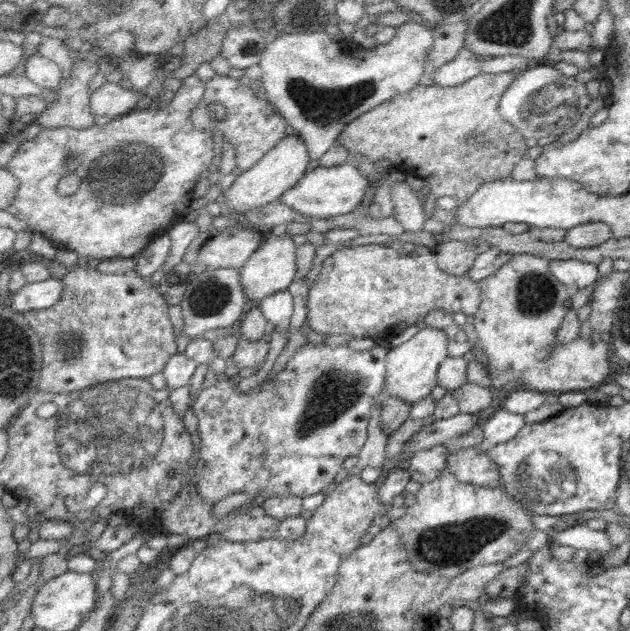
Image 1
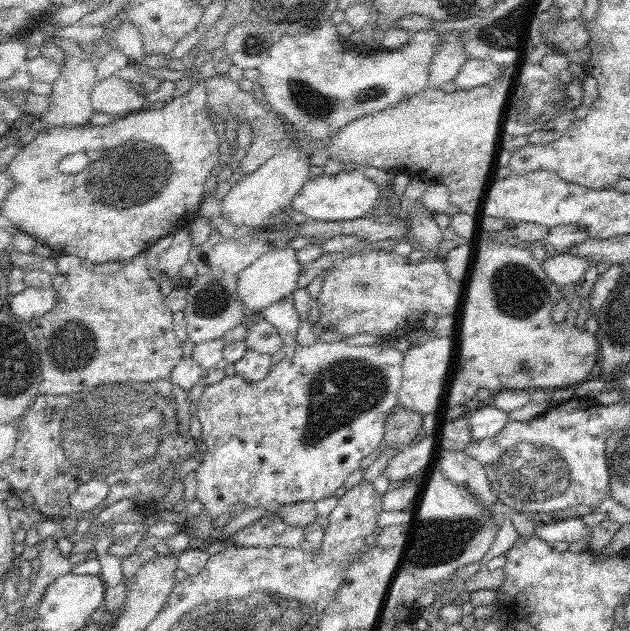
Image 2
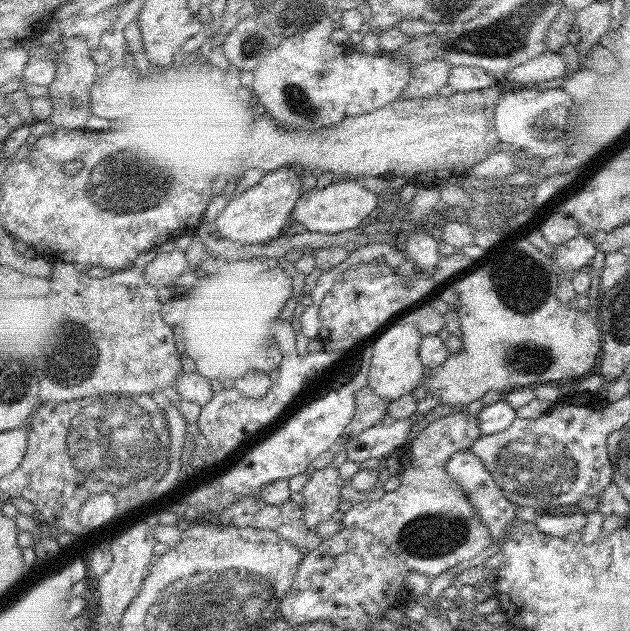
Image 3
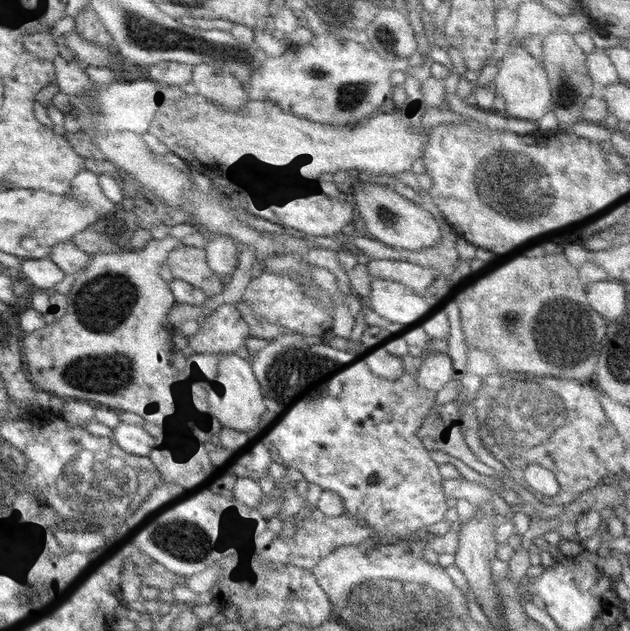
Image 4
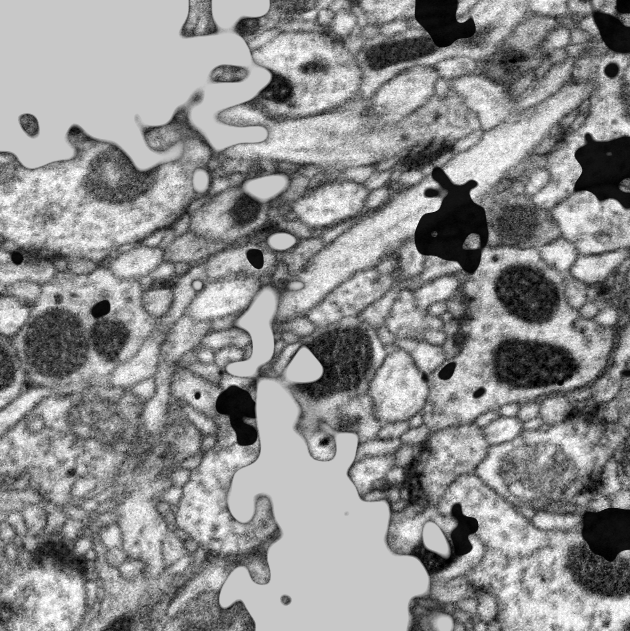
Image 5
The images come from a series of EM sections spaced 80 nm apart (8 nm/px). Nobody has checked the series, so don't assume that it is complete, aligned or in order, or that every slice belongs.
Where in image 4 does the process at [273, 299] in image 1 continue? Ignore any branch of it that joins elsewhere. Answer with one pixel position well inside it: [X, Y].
[327, 416]

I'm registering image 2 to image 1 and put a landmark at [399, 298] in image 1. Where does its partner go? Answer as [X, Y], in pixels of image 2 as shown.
[415, 303]

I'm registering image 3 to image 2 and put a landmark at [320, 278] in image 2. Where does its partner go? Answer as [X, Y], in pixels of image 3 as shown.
[321, 290]

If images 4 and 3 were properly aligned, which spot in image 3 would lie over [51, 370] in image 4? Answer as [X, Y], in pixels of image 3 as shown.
[574, 353]

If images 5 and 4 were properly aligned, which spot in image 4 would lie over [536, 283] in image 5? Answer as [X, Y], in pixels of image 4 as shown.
[97, 289]

